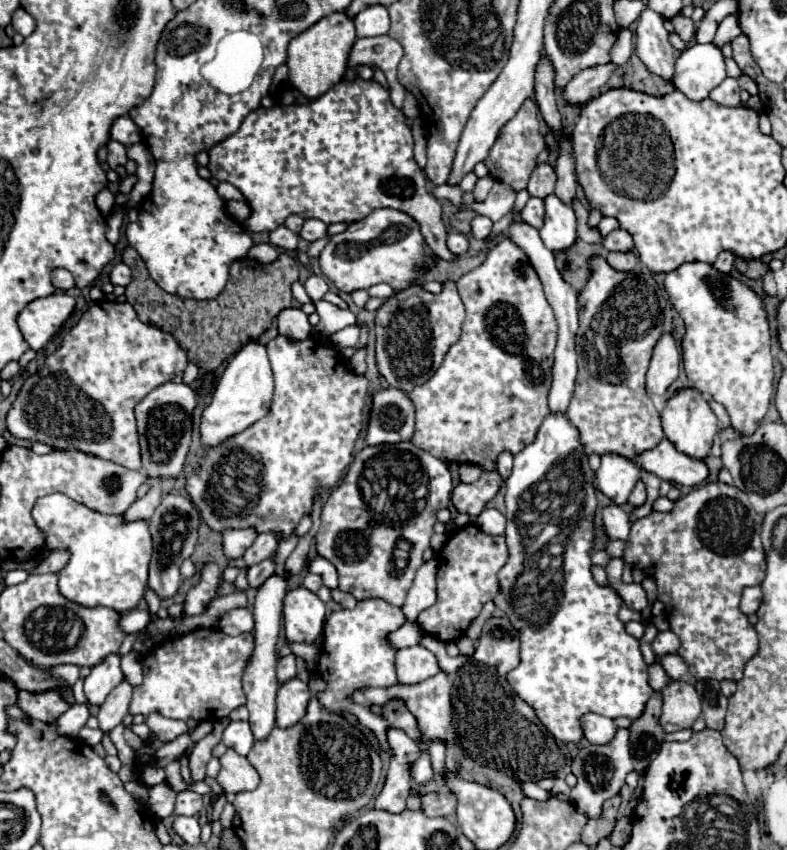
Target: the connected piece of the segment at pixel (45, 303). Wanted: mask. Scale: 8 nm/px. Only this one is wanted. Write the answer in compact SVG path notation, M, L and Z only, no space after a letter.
M66 292L36 298L18 314L18 328L32 350L42 350L72 314L76 302Z

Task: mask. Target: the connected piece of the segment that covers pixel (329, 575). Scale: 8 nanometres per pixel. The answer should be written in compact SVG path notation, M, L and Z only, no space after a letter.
M320 554L314 560L308 562L308 572L322 576L324 586L328 586L330 590L338 588L338 570L336 570L336 566L332 562L328 562L326 558L322 558Z

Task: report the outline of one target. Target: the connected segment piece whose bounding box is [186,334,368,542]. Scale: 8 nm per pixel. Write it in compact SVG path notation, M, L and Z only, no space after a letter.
M278 334L268 342L268 358L276 384L270 412L228 442L208 448L204 464L188 478L186 492L210 530L224 532L230 528L254 528L258 534L274 532L278 542L282 542L292 536L302 516L312 514L314 498L332 490L352 462L368 400L368 380L366 376L348 370L346 360L336 348L312 336L310 340L292 340Z

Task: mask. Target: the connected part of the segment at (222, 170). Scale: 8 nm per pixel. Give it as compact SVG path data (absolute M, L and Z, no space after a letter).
M356 80L356 82L338 82L336 86L332 86L326 94L322 94L320 98L312 100L310 104L290 104L290 106L272 106L272 108L256 108L252 110L246 120L242 122L242 126L238 128L236 134L228 136L226 140L218 142L216 146L212 146L208 152L210 152L210 162L208 162L208 170L210 174L220 180L220 182L230 182L232 186L236 186L244 198L248 200L250 204L250 216L244 220L244 228L248 232L272 232L276 230L278 226L284 224L284 220L290 216L290 214L300 214L302 218L318 218L322 220L324 224L334 224L334 222L346 222L346 224L352 224L352 222L358 222L362 218L366 218L372 210L376 208L396 208L396 210L404 210L406 214L412 214L412 218L416 218L416 222L420 222L420 230L424 234L424 240L426 244L430 246L430 250L434 252L434 256L442 258L442 260L456 260L456 256L446 248L446 228L442 224L442 208L438 204L436 198L432 198L426 190L426 176L424 172L418 168L418 164L414 162L414 140L412 140L412 132L406 124L406 118L404 114L392 106L390 102L390 94L388 90L384 90L380 84L376 84L374 80L372 82L364 82L364 80Z

